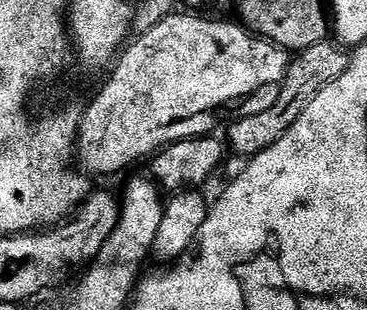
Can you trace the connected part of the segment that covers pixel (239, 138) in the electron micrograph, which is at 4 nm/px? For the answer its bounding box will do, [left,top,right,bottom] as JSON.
[227,39,350,159]

